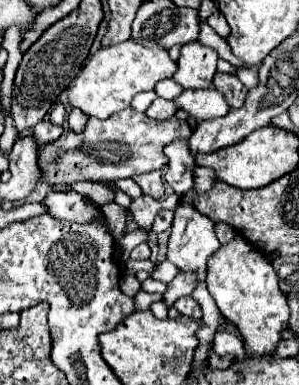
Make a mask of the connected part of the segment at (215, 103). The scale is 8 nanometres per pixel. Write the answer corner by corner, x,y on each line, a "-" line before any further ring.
186,89
174,103
188,111
196,121
206,121
206,119
218,119
230,111
230,105
222,97
220,91
212,89

